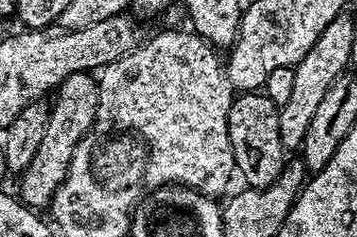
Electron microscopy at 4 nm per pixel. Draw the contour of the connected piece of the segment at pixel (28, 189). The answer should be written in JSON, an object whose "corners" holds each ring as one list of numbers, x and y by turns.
{"corners":[[82,71,65,77,53,92,50,100,49,126,45,128,45,137,33,161,21,173,18,194,24,203,32,209,50,208,55,190,67,179,67,170,75,153,75,146,89,133,97,117,99,104,99,81,94,74]]}

